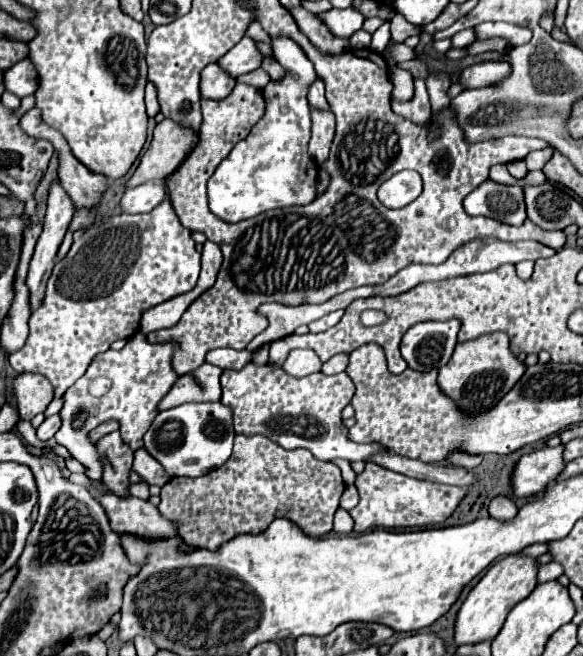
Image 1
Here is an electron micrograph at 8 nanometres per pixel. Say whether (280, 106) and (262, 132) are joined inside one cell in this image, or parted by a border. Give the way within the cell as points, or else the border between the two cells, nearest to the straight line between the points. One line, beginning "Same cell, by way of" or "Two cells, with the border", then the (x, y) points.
Same cell, by way of (266, 118)

